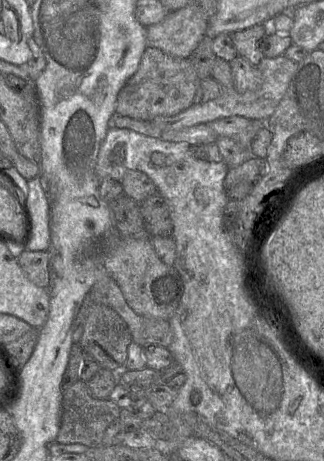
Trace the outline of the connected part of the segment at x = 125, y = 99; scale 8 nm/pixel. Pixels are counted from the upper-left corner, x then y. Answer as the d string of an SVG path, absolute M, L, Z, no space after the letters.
M147 47L137 71L118 94L115 113L143 121L177 115L194 104L199 81L189 58L173 57L158 48Z

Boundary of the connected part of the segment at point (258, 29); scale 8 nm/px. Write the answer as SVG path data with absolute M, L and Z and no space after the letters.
M256 24L234 32L232 40L238 55L246 58L250 64L257 66L265 57L262 42L269 31L267 24Z

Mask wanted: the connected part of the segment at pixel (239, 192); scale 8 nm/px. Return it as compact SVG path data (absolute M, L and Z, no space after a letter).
M252 158L236 167L229 167L224 179L224 189L229 199L242 201L267 173L267 163L262 158Z

